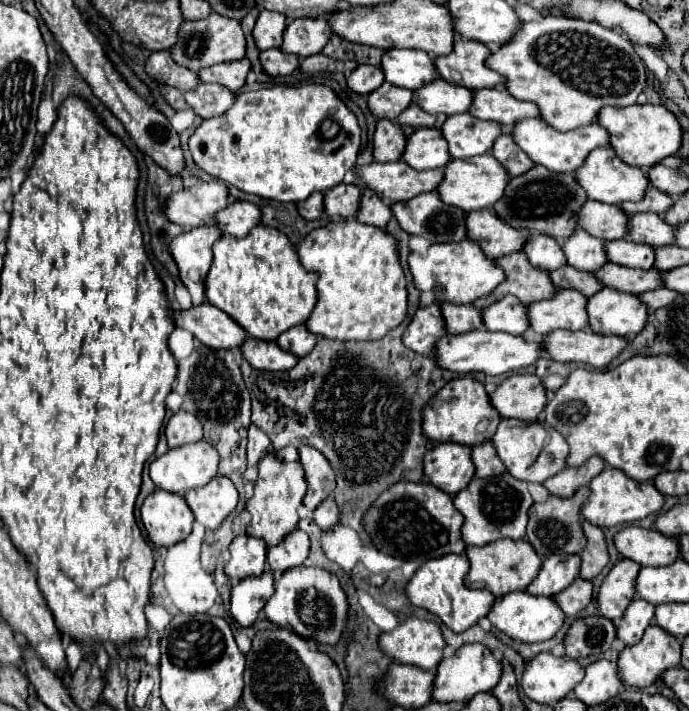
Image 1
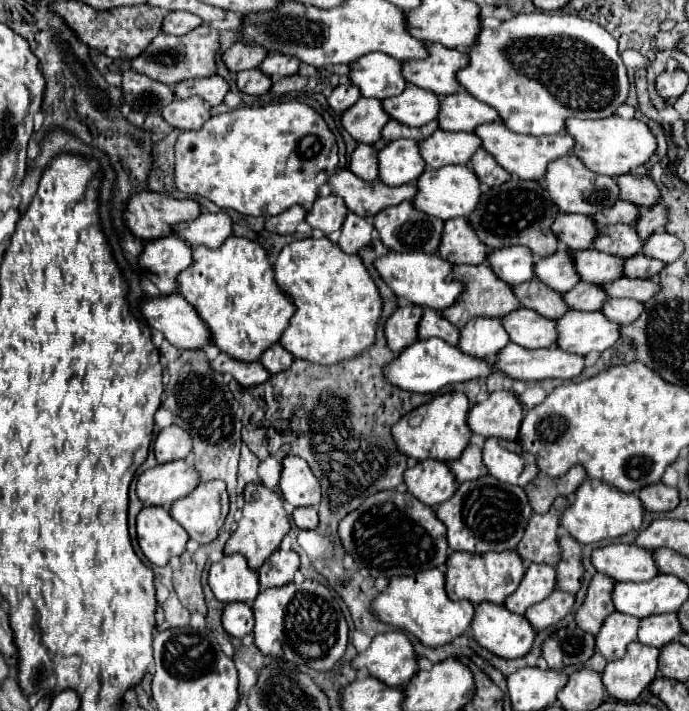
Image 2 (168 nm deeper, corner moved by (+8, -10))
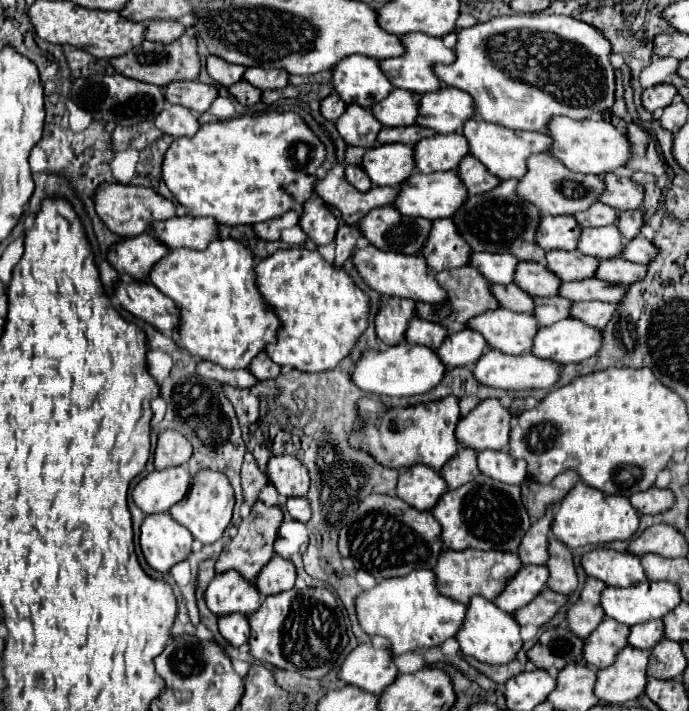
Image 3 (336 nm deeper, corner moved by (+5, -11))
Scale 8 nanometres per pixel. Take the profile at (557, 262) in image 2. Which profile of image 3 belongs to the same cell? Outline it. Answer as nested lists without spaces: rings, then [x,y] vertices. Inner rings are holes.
[[[518,262],[514,284],[530,296],[556,296],[560,288],[560,280],[548,272],[542,264],[536,262]]]

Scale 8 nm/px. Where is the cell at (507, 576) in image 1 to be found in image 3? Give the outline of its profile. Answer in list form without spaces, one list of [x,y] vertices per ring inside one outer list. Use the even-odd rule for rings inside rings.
[[[444,550],[438,556],[438,564],[434,568],[436,574],[436,588],[440,594],[468,604],[472,596],[482,596],[486,600],[494,600],[508,580],[520,570],[520,560],[516,552],[480,552],[480,550]]]

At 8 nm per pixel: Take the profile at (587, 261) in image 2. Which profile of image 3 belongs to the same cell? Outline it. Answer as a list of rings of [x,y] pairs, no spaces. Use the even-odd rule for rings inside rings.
[[[550,250],[546,252],[546,268],[556,274],[562,282],[592,278],[600,260],[592,256],[584,256],[582,252],[566,252],[566,250]]]

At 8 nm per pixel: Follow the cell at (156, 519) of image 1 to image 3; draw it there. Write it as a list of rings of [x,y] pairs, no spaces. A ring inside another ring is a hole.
[[[156,514],[146,516],[142,522],[140,548],[146,562],[158,572],[170,572],[170,568],[188,558],[192,546],[192,534],[180,526],[172,516]]]

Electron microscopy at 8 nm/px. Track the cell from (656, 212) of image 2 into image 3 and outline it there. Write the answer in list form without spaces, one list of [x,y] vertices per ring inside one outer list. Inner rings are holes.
[[[626,210],[626,212],[620,212],[616,228],[620,228],[620,234],[624,236],[624,242],[628,242],[640,232],[642,224],[644,224],[642,222],[642,210]]]

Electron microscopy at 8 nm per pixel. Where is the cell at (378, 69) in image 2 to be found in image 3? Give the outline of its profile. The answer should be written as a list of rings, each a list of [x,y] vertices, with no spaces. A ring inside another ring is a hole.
[[[344,56],[332,70],[332,84],[334,92],[340,94],[346,104],[356,102],[362,108],[384,100],[392,90],[378,62],[368,56]]]

